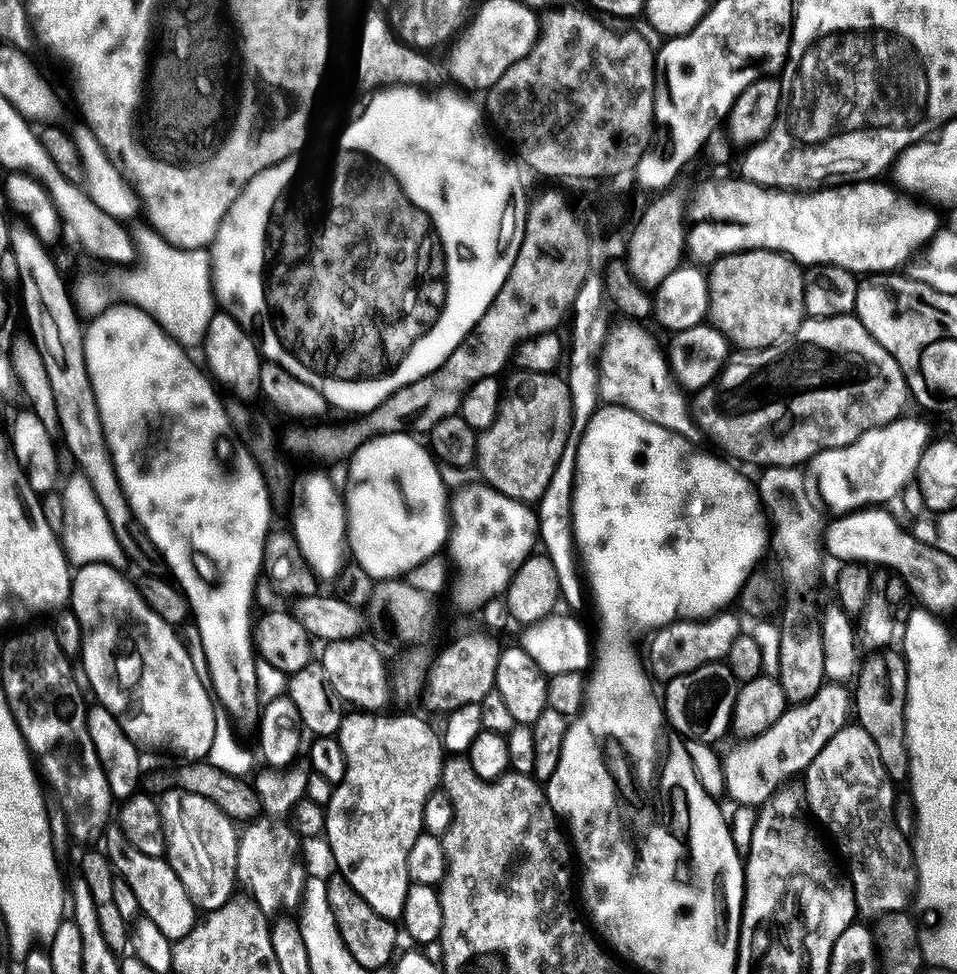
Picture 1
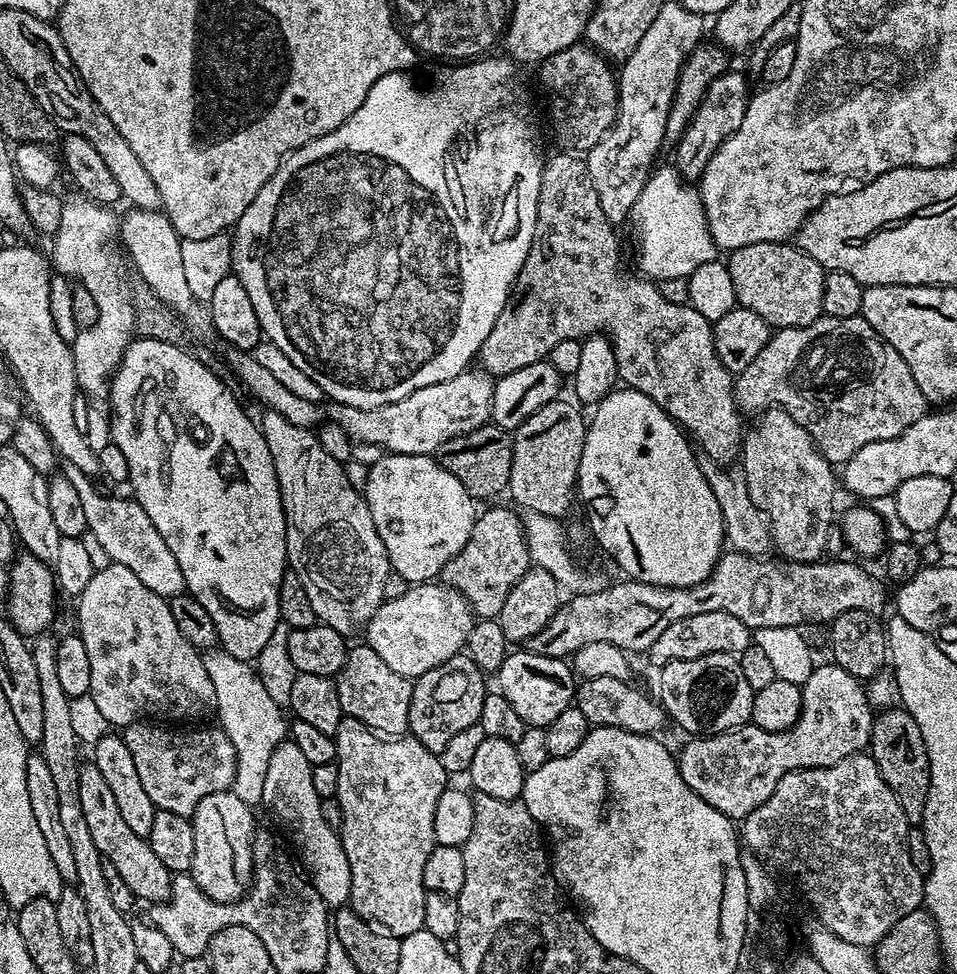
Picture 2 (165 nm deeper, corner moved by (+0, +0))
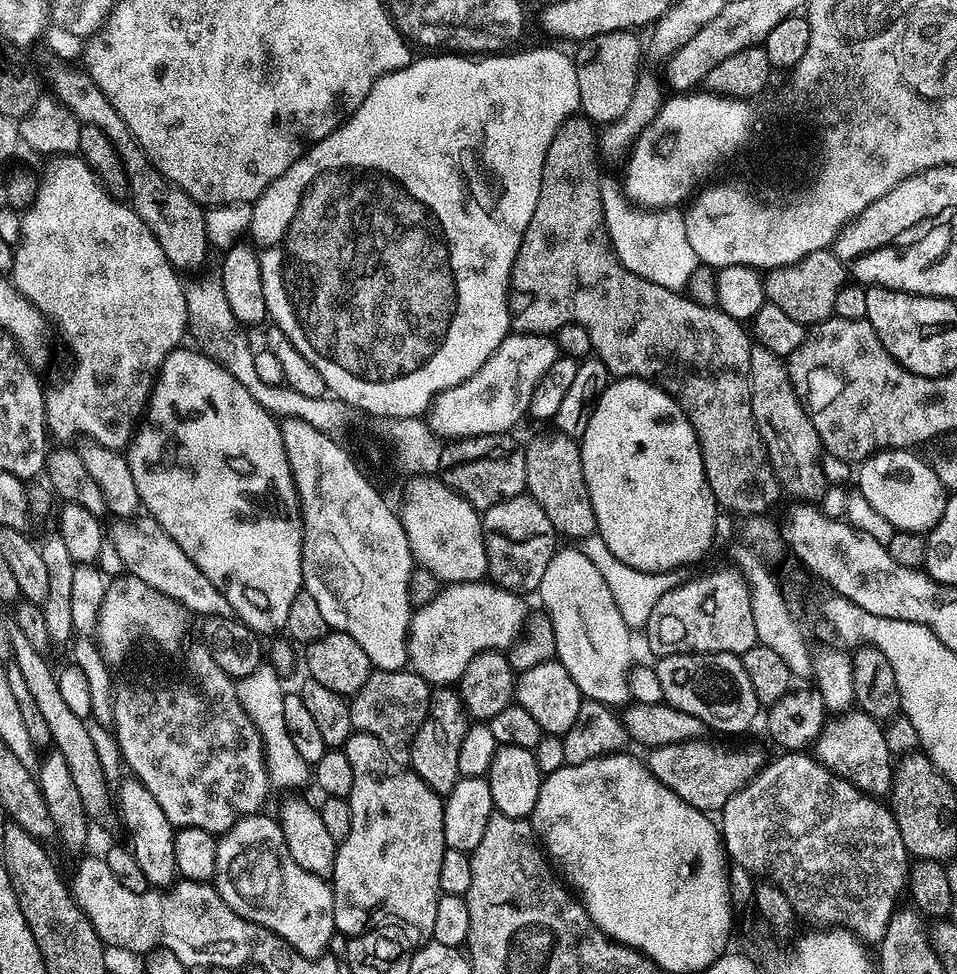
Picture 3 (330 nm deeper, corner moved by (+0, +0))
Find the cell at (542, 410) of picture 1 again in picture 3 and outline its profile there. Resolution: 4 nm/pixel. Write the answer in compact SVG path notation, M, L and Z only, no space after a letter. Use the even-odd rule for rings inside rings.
M551 431L526 444L526 492L546 510L546 518L550 518L561 537L569 536L572 539L569 541L581 542L597 530L590 490L586 490L586 478L582 474L580 445L564 432Z

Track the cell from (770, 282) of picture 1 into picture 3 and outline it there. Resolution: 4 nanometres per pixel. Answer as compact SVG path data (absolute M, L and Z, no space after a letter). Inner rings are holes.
M823 248L814 254L806 254L806 258L802 258L798 262L771 269L764 276L764 295L767 303L780 307L789 318L794 318L794 322L811 326L821 324L822 321L833 315L835 298L845 282L846 266L836 257L835 251Z

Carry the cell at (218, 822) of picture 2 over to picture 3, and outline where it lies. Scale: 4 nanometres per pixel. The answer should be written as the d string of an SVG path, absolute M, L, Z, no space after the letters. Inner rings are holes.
M264 815L241 816L236 824L230 826L227 832L217 839L218 858L214 891L220 895L222 902L226 902L226 906L230 906L232 912L237 912L242 918L278 934L295 952L313 958L325 955L327 948L324 947L331 942L332 936L337 935L334 926L332 885L325 877L316 876L310 870L303 869L291 857L279 819L272 817L271 820Z

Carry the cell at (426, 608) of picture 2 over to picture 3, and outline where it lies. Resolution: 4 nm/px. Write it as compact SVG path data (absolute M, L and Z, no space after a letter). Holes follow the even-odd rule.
M466 582L441 587L434 602L415 609L408 623L408 664L429 686L452 686L463 677L463 671L476 654L492 649L506 650L521 635L526 619L523 595L491 582Z

